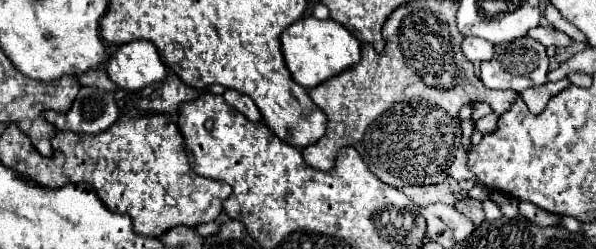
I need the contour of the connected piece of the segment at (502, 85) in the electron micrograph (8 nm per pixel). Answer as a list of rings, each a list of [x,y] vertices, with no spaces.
[[[522,37],[522,39],[516,39],[512,43],[500,43],[500,45],[496,45],[494,59],[482,63],[480,81],[488,89],[512,89],[512,91],[520,93],[524,89],[544,85],[548,81],[546,73],[548,73],[546,47],[542,43],[530,39],[530,37]]]

